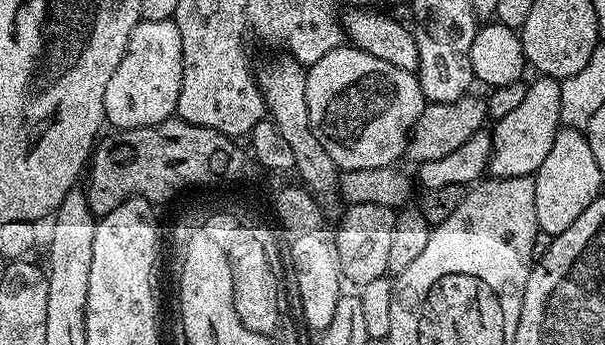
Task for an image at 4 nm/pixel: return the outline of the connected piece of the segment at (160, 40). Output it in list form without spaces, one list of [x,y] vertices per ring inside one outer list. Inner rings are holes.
[[[174,20],[140,21],[131,30],[129,44],[125,48],[125,56],[121,56],[121,64],[117,64],[117,72],[105,88],[105,104],[103,117],[108,123],[112,122],[115,130],[132,130],[142,126],[155,126],[158,122],[166,122],[175,114],[177,96],[181,92],[181,32],[177,32]]]

